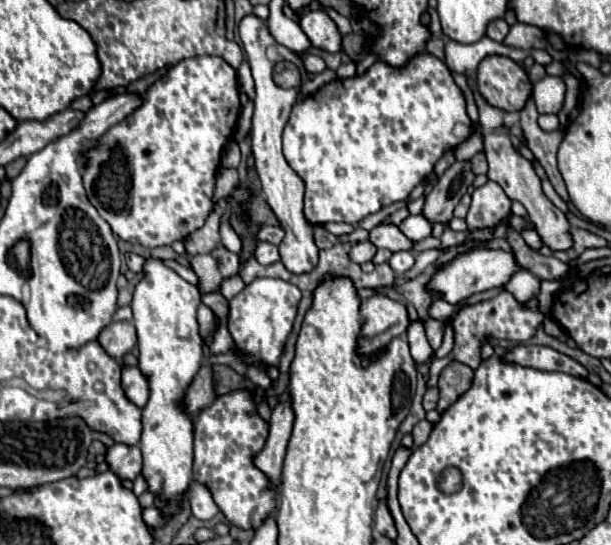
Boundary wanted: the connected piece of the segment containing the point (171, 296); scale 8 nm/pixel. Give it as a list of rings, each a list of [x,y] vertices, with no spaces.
[[[146,257],[142,273],[144,277],[136,283],[132,299],[140,349],[138,365],[148,375],[150,383],[150,401],[142,409],[142,475],[146,477],[152,493],[170,499],[170,505],[164,511],[174,515],[178,511],[180,497],[188,489],[192,477],[192,419],[184,415],[178,403],[180,395],[184,395],[184,387],[188,387],[188,383],[194,379],[202,363],[202,337],[196,317],[200,291],[196,285],[184,281],[176,271],[172,271],[162,259],[156,257]]]

